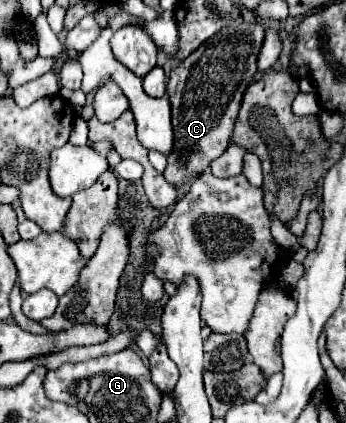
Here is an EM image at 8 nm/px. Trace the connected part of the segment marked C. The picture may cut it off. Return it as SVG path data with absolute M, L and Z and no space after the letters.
M238 21L234 25L222 27L194 53L174 65L168 77L174 147L162 173L168 183L182 187L192 175L208 171L210 163L218 159L230 145L242 95L258 71L256 57L260 53L262 39L264 29L258 23Z

